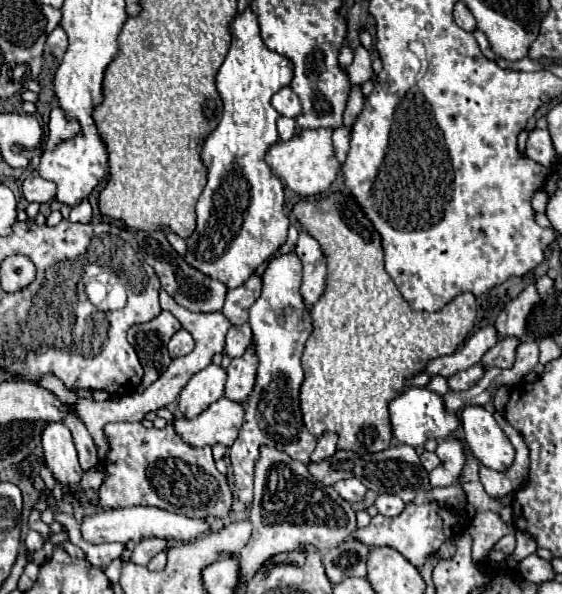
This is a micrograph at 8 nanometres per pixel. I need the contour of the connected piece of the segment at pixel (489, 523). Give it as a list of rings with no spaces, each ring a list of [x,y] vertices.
[[[487,510],[487,512],[477,512],[467,530],[475,540],[473,560],[481,562],[489,554],[489,550],[493,550],[493,546],[499,542],[499,538],[513,534],[517,528],[513,524],[503,522],[503,518],[497,512]]]

